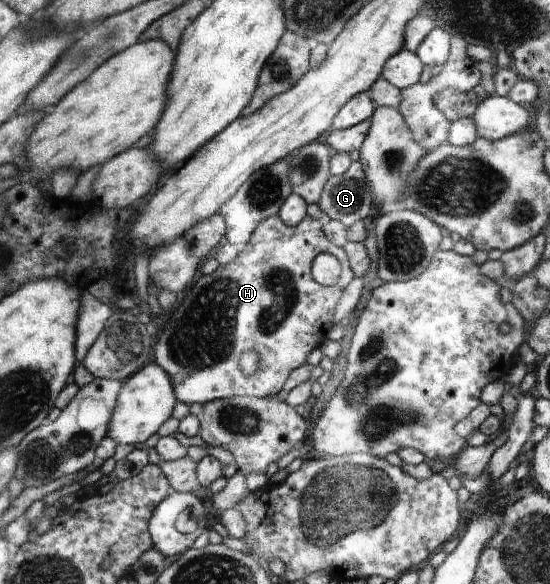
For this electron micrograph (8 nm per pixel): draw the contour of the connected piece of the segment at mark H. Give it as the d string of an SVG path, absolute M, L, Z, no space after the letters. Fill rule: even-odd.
M278 214L266 218L256 226L251 240L242 246L233 262L220 265L213 273L198 278L197 286L187 292L173 314L165 312L152 317L158 324L152 361L172 377L179 402L205 405L213 400L241 396L261 398L277 395L289 374L303 364L307 354L325 342L327 332L333 326L343 288L353 280L353 271L345 249L327 240L322 223L307 216L299 225L290 227ZM319 253L332 254L340 261L341 276L333 286L323 286L313 280L311 267ZM247 350L257 350L261 356L261 366L253 376L245 376L239 366L241 354Z

